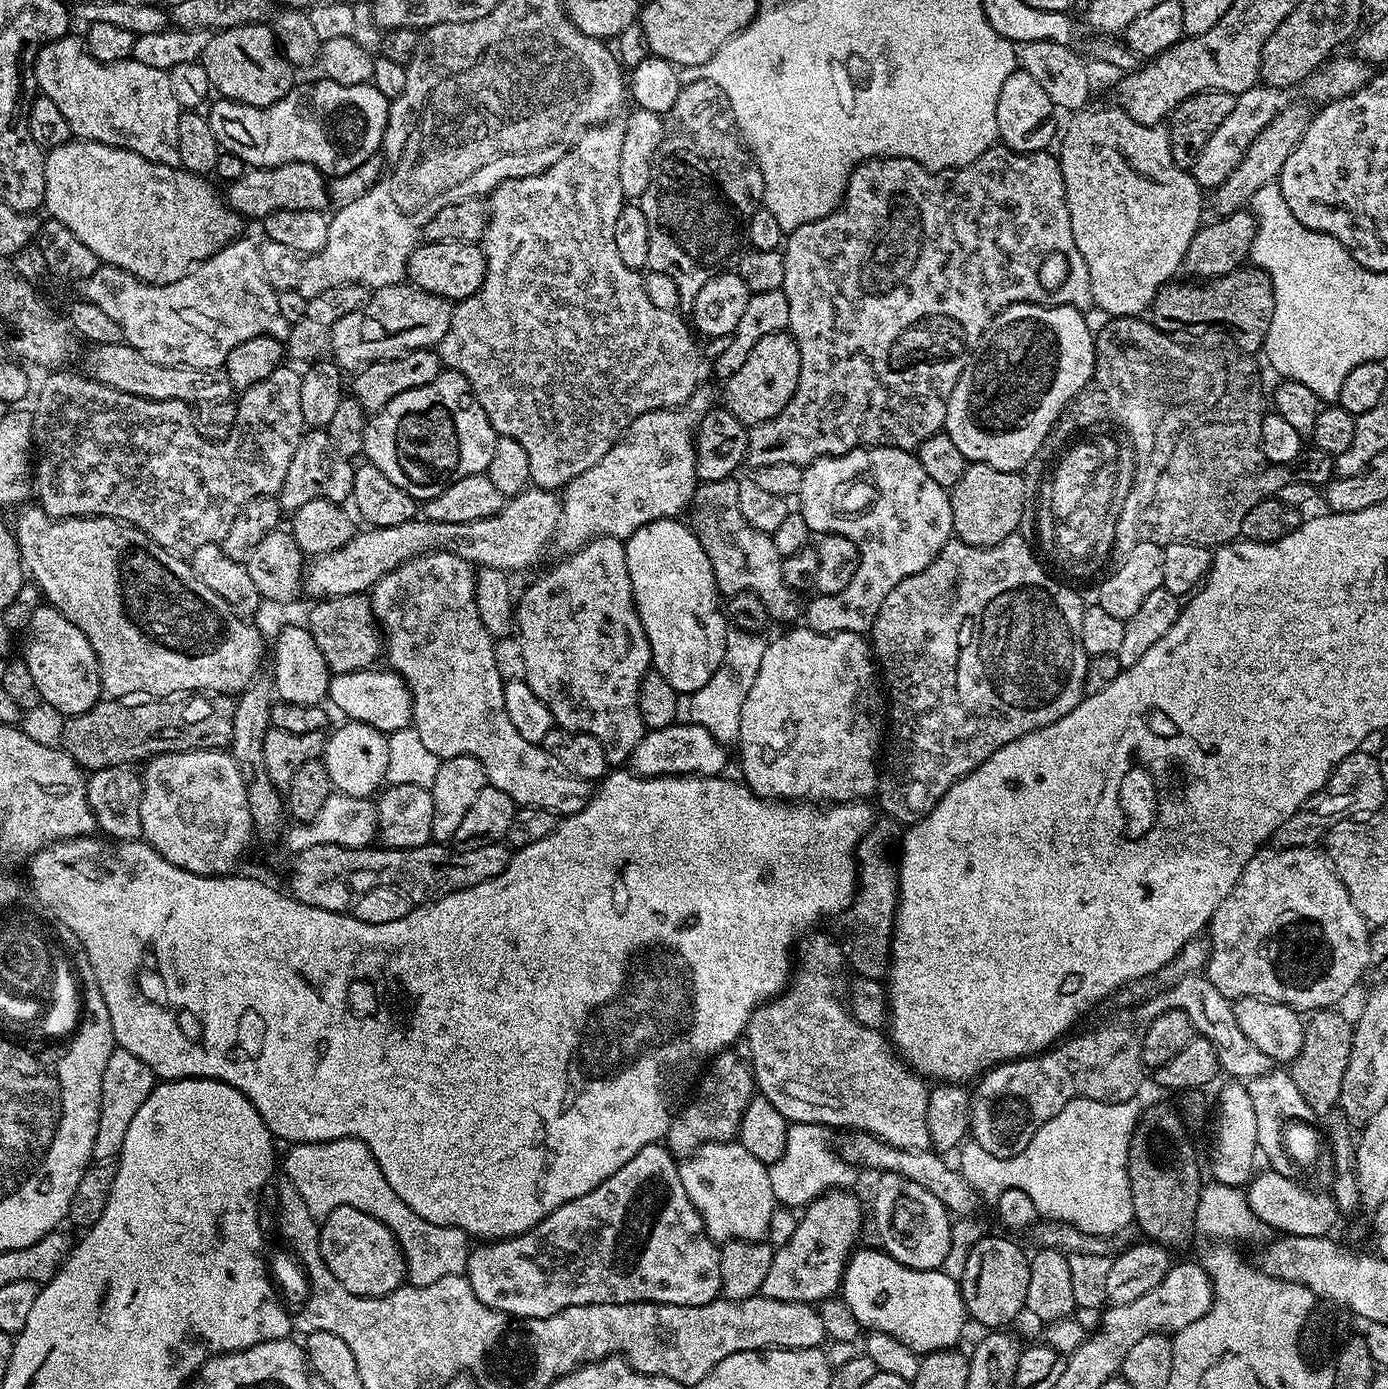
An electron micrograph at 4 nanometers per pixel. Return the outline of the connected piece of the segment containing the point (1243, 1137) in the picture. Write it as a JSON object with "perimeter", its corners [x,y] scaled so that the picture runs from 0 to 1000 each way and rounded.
{"perimeter":[[[890,776],[883,777],[879,787],[876,789],[876,795],[879,801],[876,803],[876,819],[873,821],[873,847],[878,852],[883,852],[887,855],[893,855],[902,850],[906,843],[906,834],[906,804],[903,802],[903,794],[901,792],[898,780]]]}

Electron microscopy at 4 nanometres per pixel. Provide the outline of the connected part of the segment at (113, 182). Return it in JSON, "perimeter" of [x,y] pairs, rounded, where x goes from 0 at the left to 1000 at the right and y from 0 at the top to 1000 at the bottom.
{"perimeter":[[[53,99],[48,101],[45,105],[37,107],[32,112],[32,125],[33,125],[33,140],[32,140],[31,149],[35,150],[34,155],[38,158],[50,163],[50,166],[53,166],[55,171],[58,174],[62,174],[62,177],[65,177],[65,180],[68,180],[69,185],[76,191],[91,194],[99,201],[104,202],[106,204],[128,203],[128,200],[131,200],[135,196],[138,196],[142,190],[151,186],[155,181],[160,180],[166,174],[174,169],[173,161],[174,161],[174,156],[173,153],[163,146],[162,142],[159,139],[159,141],[156,139],[155,134],[156,135],[156,133],[149,126],[143,124],[135,124],[131,120],[123,121],[119,118],[112,118],[90,107],[83,107],[82,105],[71,104],[67,101]]]}

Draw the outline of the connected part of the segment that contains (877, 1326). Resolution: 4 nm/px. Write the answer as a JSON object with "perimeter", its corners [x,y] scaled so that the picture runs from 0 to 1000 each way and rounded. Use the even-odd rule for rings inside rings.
{"perimeter":[[[633,898],[621,898],[615,901],[611,906],[607,925],[607,934],[612,940],[615,949],[618,949],[620,957],[641,960],[647,963],[647,966],[653,966],[653,969],[661,975],[677,973],[679,970],[688,971],[696,951],[695,935],[689,919],[682,919],[679,914],[659,914],[656,911],[650,911],[650,909]]]}

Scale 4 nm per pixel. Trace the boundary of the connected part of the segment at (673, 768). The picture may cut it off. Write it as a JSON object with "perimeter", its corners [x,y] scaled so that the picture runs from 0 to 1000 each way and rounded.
{"perimeter":[[[486,521],[465,526],[463,534],[457,537],[454,553],[459,559],[517,559],[524,550],[524,541],[525,539],[506,523]]]}

